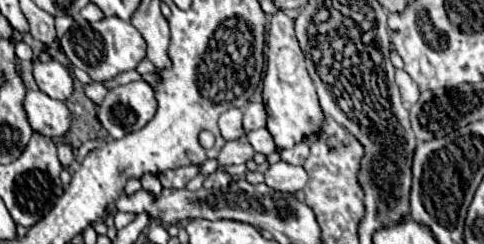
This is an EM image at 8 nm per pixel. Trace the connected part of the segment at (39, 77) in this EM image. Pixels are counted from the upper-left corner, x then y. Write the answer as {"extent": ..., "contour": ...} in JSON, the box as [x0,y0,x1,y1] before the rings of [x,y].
{"extent":[33,59,73,101],"contour":[[[33,59],[33,75],[39,89],[51,99],[67,101],[73,95],[73,75],[59,61],[43,63],[39,59]]]}

